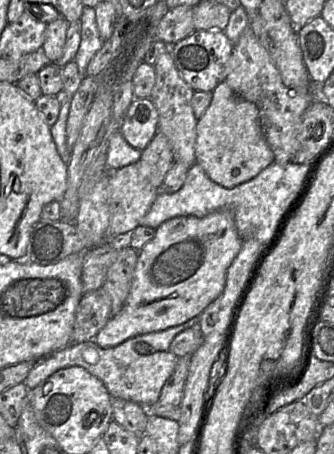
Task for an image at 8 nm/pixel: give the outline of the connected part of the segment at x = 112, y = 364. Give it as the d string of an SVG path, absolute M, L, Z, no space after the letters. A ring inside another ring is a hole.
M196 316L184 324L163 331L138 335L111 348L101 348L94 340L68 346L39 359L23 382L32 390L58 370L80 366L100 379L112 398L120 398L138 403L143 407L150 407L159 402L161 390L175 370L178 357L169 351L173 339L186 329L198 327L199 321L200 316ZM139 342L148 343L156 352L150 355L139 354L135 350Z

